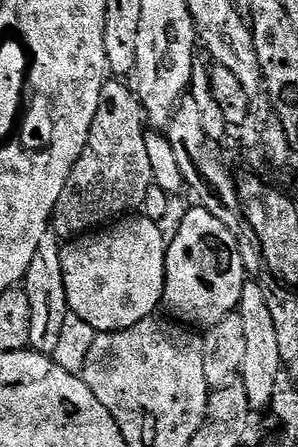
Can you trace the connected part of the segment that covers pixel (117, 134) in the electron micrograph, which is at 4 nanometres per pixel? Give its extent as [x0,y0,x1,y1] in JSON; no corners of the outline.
[50,77,154,241]

